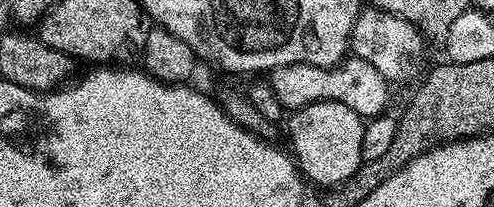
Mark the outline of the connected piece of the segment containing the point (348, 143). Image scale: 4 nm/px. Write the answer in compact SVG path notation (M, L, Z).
M332 100L313 102L293 111L290 118L290 146L292 157L307 183L329 188L348 180L352 172L361 168L362 141L366 122L348 104Z

